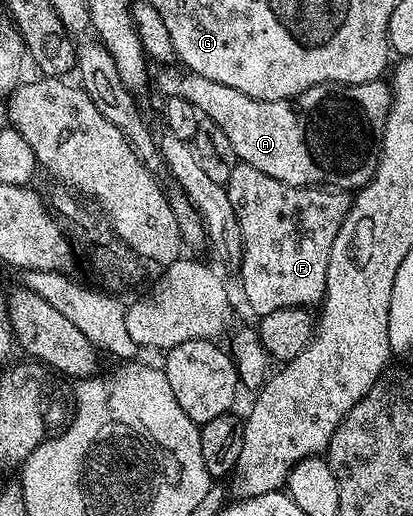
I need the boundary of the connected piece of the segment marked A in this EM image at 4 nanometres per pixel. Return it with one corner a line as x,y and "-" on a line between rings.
165,64
156,71
155,86
162,90
165,98
182,98
196,106
204,117
219,124
231,148
235,148
238,163
259,168
267,176
275,176
283,184
292,186
315,186
336,188
341,192
356,192
367,185
377,167
377,157
381,154
381,135
385,132
385,121
389,106
393,102
390,83
385,80
347,84
346,82
324,82
307,88
294,98
279,100
259,100
239,92
239,88
227,88
207,76
186,72
173,64

